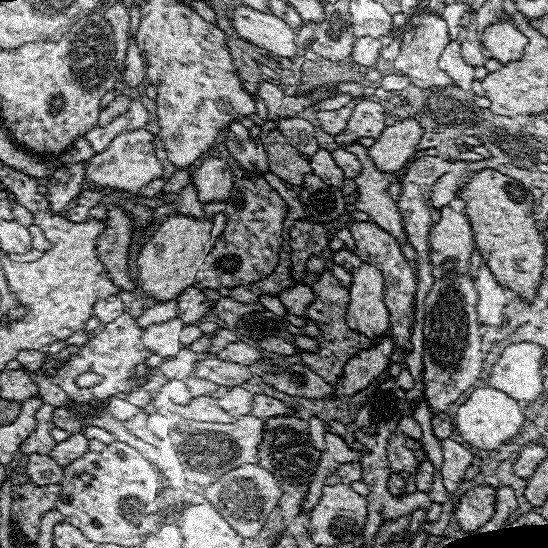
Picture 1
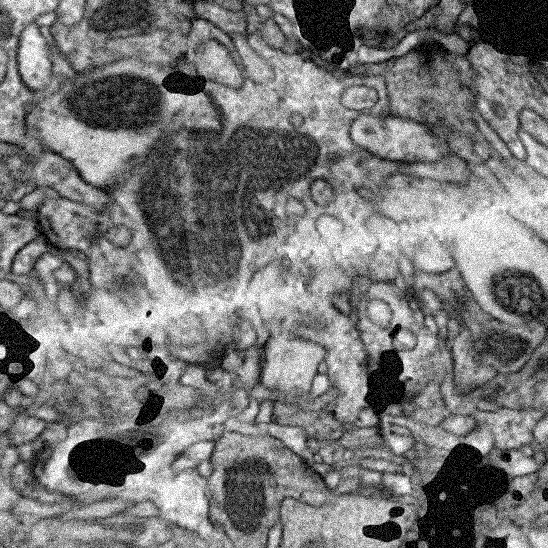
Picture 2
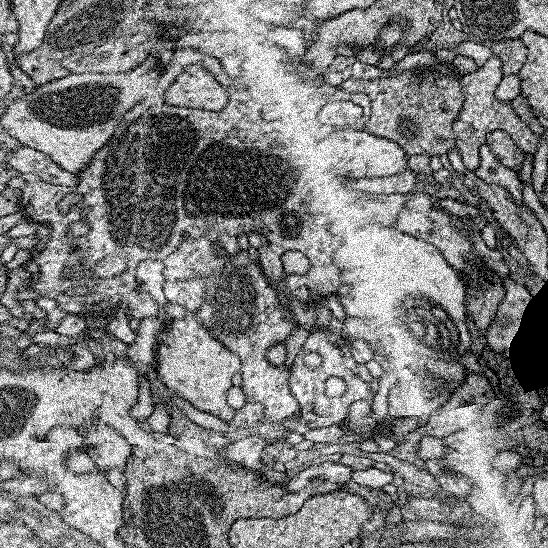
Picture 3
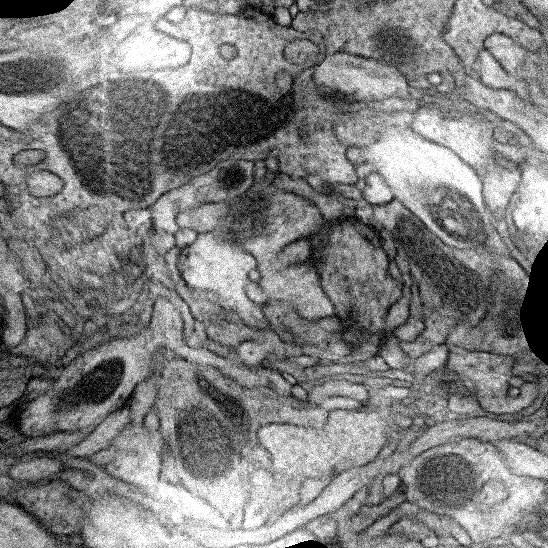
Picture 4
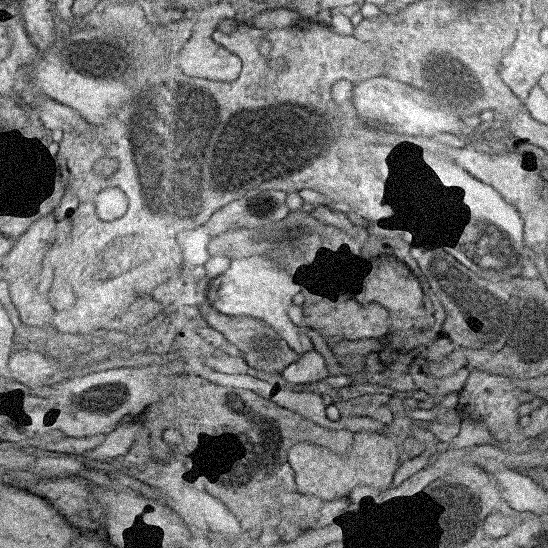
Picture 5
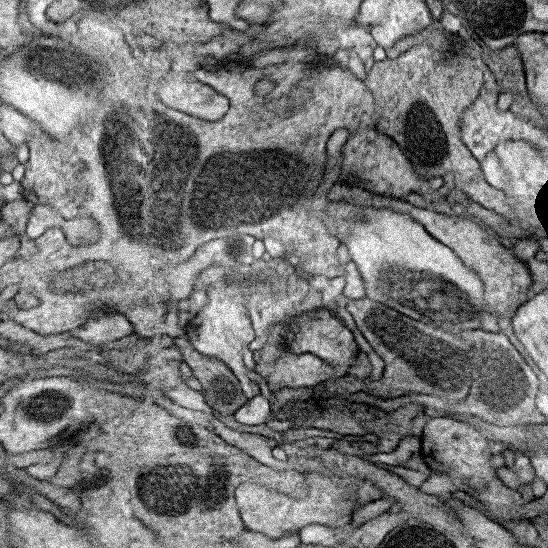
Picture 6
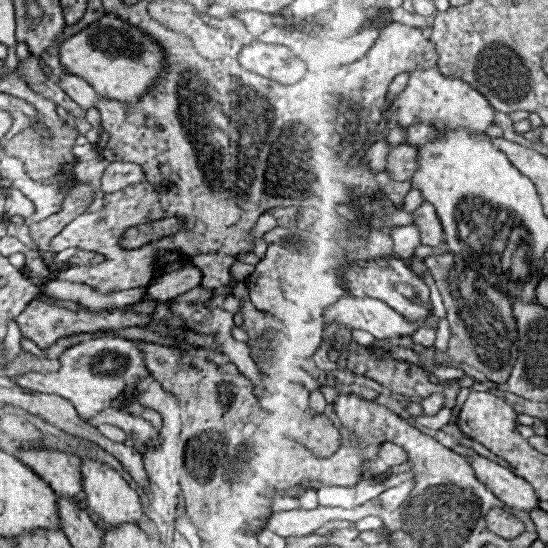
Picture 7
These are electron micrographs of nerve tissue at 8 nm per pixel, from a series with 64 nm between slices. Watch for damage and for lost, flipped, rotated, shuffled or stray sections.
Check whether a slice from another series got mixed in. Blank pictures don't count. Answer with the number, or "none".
1

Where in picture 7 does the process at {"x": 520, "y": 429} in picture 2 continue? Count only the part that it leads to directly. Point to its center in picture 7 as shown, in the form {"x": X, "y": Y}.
{"x": 488, "y": 421}

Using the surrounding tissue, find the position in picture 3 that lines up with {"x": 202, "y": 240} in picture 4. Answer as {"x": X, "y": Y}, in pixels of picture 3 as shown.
{"x": 190, "y": 319}

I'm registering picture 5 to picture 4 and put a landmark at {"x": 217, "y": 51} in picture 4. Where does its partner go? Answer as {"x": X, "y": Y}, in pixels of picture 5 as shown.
{"x": 266, "y": 66}

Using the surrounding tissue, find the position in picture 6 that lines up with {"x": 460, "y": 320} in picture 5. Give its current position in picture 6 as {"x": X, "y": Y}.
{"x": 407, "y": 367}

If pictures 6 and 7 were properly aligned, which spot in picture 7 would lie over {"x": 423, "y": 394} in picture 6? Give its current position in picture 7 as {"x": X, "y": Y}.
{"x": 474, "y": 370}

